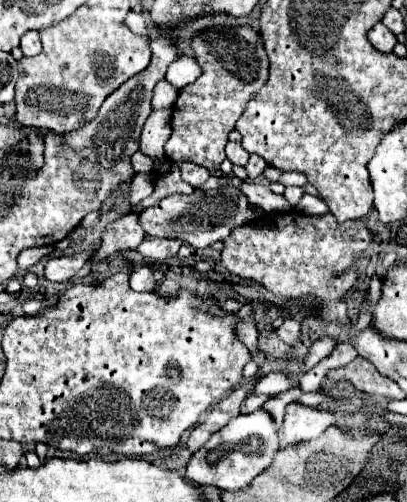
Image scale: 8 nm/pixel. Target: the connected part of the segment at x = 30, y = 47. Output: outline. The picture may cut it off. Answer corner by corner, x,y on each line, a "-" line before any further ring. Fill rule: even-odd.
26,32
22,36
20,48
22,48
24,56
36,56
36,54
40,54
42,52
42,44
40,44
40,38
38,38
38,32

